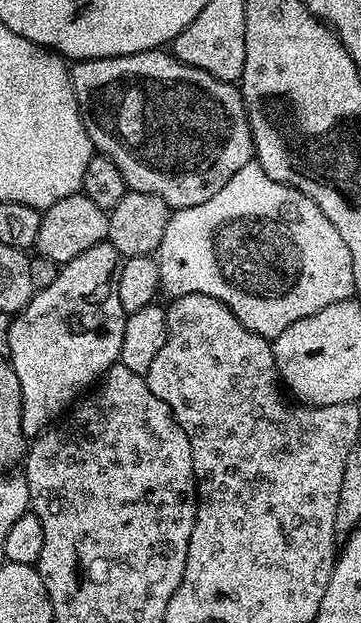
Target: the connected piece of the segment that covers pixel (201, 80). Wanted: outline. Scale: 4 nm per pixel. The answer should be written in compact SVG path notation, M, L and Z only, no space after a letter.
M149 49L143 53L133 53L123 57L109 57L108 59L88 59L87 61L75 61L70 69L70 82L72 91L76 95L78 114L82 117L84 127L90 136L90 142L99 154L102 153L109 164L115 165L124 179L127 190L131 193L143 193L144 195L156 195L164 199L164 203L171 210L196 207L196 203L208 203L240 167L244 167L254 157L254 140L250 130L250 120L246 118L246 104L242 98L241 88L233 81L216 79L216 75L208 75L208 71L200 71L200 67L192 67L175 57L173 52L162 49Z

